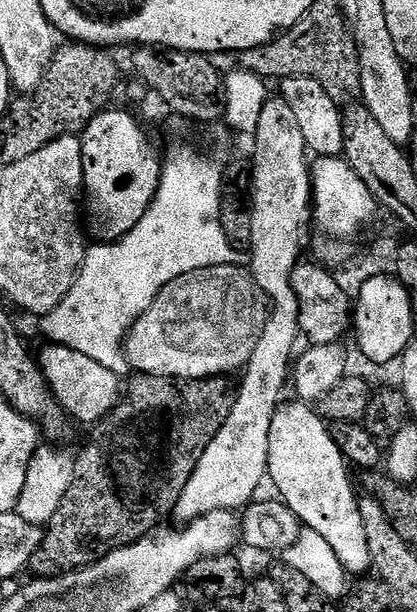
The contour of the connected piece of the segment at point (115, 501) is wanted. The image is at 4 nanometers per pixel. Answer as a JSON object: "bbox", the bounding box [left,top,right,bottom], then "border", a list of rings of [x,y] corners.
{"bbox":[28,373,235,578],"border":[[[135,373],[130,380],[125,383],[124,397],[114,411],[89,431],[90,443],[74,463],[74,483],[68,488],[56,516],[45,527],[40,548],[32,556],[28,567],[31,575],[61,578],[63,574],[94,565],[105,554],[153,535],[161,527],[158,525],[173,515],[184,484],[192,480],[200,456],[216,440],[234,407],[235,395],[232,388],[230,392],[225,377],[165,378]]]}

